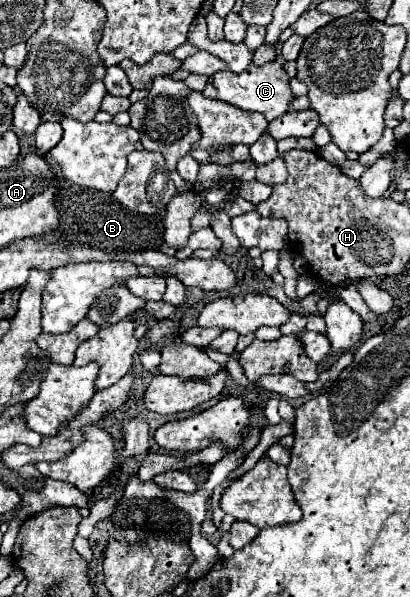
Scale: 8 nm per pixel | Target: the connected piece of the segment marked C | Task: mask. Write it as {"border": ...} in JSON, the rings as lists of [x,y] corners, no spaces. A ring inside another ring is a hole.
{"border":[[[278,60],[266,62],[262,66],[250,64],[244,72],[234,74],[234,72],[214,72],[208,78],[208,84],[202,92],[208,98],[216,98],[222,102],[228,102],[236,108],[242,110],[250,110],[250,112],[260,112],[266,116],[268,122],[272,122],[274,118],[282,116],[288,112],[288,102],[292,100],[290,94],[290,86],[288,86],[288,74],[284,72],[282,64]]]}

